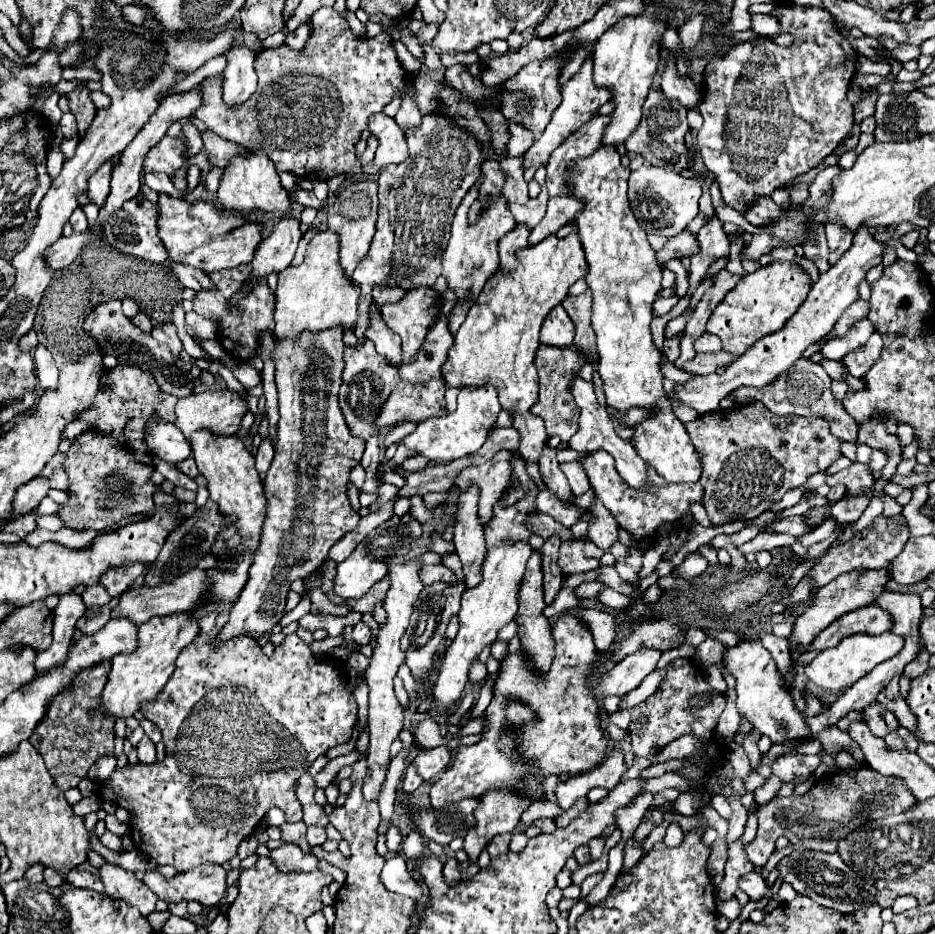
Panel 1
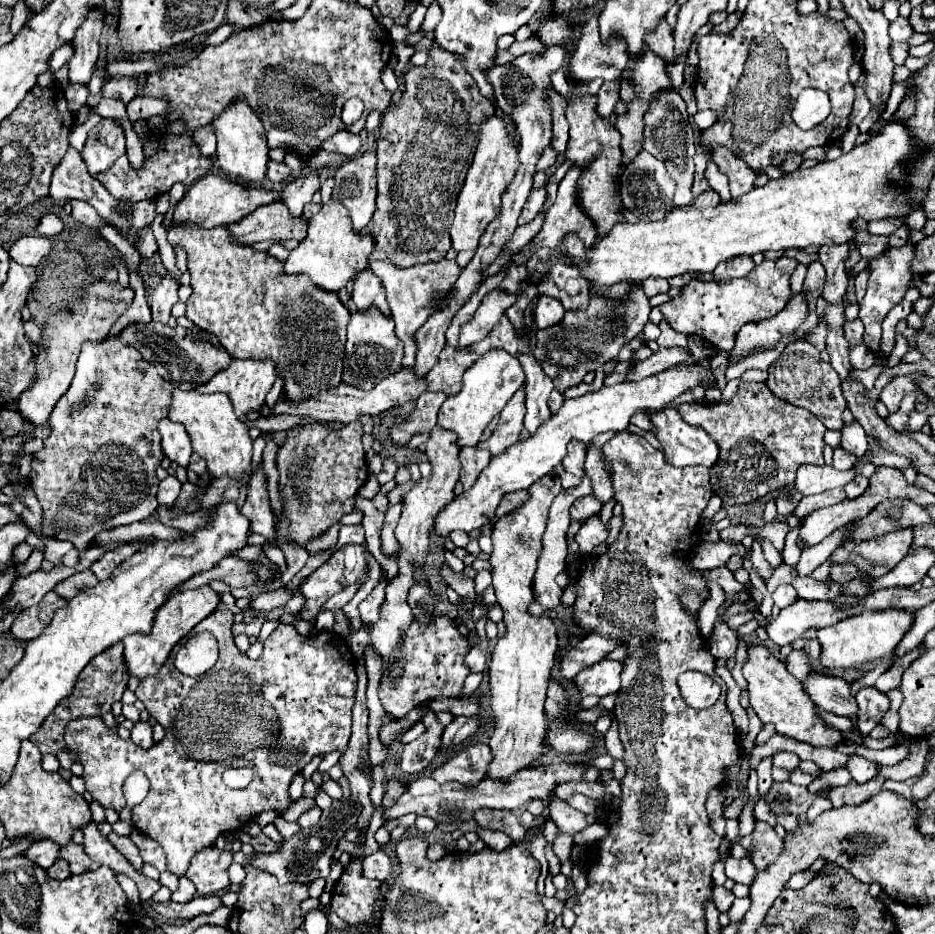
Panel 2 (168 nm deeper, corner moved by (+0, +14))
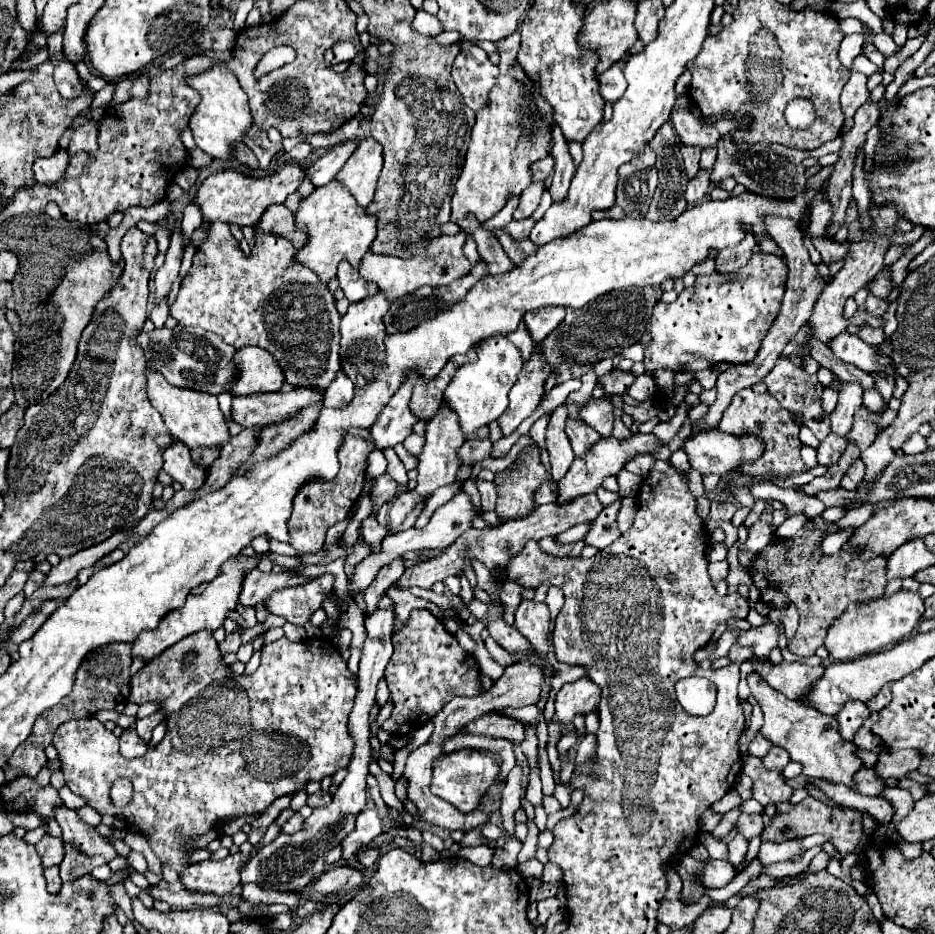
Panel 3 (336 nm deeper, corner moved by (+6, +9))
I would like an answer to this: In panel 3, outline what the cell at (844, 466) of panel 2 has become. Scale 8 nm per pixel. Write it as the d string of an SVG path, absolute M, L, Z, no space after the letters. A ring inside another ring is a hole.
M832 436L828 440L822 440L820 446L818 446L818 462L820 464L826 464L826 466L832 466L840 460L842 456L842 450L834 450L834 442L832 442Z

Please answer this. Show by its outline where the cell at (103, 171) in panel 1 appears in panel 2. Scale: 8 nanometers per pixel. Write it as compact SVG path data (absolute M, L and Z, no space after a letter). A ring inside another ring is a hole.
M102 119L88 133L86 145L80 151L82 159L88 165L90 175L106 171L124 153L126 153L126 139L116 119Z

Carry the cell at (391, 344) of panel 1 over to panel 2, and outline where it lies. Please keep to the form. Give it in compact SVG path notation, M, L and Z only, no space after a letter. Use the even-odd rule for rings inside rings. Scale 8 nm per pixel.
M362 269L354 275L352 299L358 309L368 309L370 305L374 305L374 307L382 309L384 315L390 315L382 283L378 281L378 277L374 273L370 273L370 269Z

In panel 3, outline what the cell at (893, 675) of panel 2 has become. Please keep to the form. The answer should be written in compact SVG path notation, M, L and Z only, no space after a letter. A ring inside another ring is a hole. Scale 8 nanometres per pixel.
M884 684L884 688L872 700L868 700L866 704L868 704L870 710L882 710L888 702L890 702L890 684Z

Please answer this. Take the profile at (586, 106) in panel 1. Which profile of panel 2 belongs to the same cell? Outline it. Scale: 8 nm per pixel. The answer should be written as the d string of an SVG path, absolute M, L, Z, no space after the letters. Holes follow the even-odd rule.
M596 13L582 25L582 37L574 55L570 57L570 75L580 83L588 83L596 77L602 77L604 81L616 81L622 77L628 61L630 57L626 57L626 45L622 45L622 41L610 41L610 45L602 45Z

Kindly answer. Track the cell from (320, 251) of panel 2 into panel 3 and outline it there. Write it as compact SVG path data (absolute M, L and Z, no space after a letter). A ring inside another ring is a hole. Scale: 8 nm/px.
M336 180L316 188L310 198L300 202L296 228L304 230L308 234L308 240L300 250L296 250L294 262L300 262L302 266L316 272L324 284L336 278L336 268L342 260L358 268L376 238L376 218L360 210L356 206L356 200Z

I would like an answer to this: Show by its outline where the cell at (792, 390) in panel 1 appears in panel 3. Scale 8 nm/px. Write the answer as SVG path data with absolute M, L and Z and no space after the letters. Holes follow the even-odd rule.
M784 356L778 358L776 366L770 370L770 374L764 378L764 384L768 386L768 394L772 394L782 408L790 410L800 424L806 424L818 440L824 440L830 434L830 414L822 410L822 392L824 386L818 382L814 374L808 374L800 364L796 364L792 358Z

